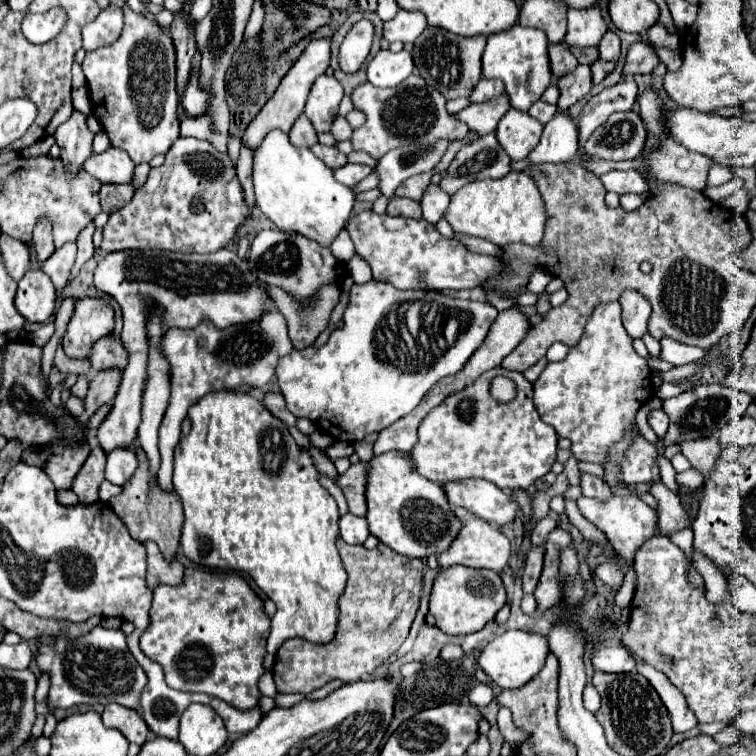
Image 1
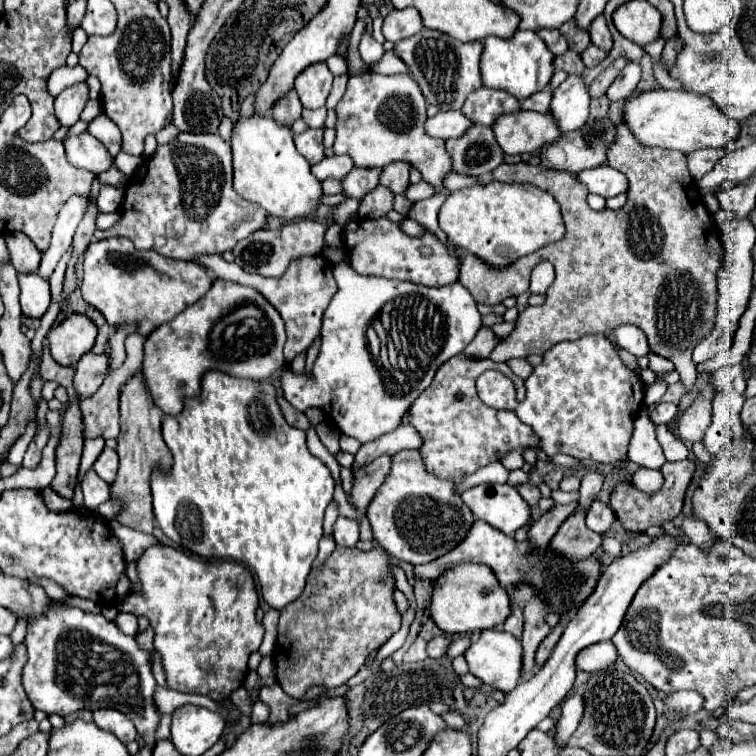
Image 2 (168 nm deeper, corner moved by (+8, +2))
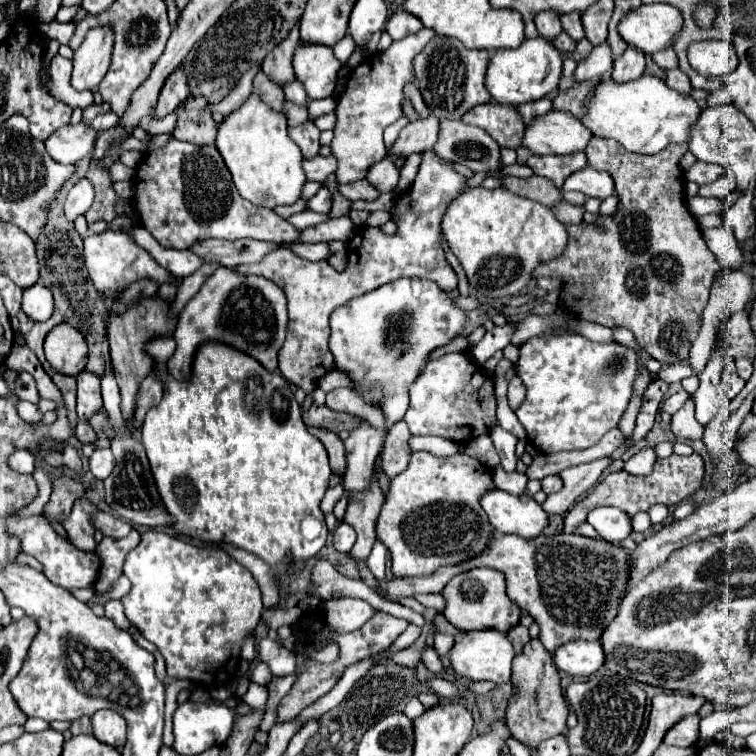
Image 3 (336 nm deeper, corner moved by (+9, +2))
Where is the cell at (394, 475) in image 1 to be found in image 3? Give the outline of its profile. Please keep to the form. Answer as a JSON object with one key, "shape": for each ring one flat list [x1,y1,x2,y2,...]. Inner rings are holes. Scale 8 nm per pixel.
{"shape":[[412,452,408,468,392,478,386,502,376,520,376,536,392,554,394,576,428,576,444,564,458,564,486,550,486,544,494,532,478,498,494,488,490,468,464,454,454,454,448,458,438,458,428,452]]}

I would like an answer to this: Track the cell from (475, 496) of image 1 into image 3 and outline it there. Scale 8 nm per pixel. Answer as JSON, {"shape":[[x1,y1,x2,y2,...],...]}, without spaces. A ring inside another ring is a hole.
{"shape":[[500,488,482,494,480,506,484,508,490,524,500,534,516,534,520,538,536,538,548,524,548,516,534,498,522,494,514,496]]}

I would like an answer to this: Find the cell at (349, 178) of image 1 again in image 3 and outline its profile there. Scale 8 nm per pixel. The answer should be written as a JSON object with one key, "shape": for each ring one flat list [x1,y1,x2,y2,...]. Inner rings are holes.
{"shape":[[314,156,314,158,308,158,302,162,302,168,306,172,306,178,308,180,316,180,316,182,326,182,330,174,336,172,338,168,338,162,334,156]]}

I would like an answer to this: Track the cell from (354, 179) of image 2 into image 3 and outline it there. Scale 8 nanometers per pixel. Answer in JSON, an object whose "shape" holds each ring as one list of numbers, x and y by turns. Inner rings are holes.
{"shape":[[326,184,316,192,316,196,308,200,308,208,314,212,328,212,332,208,332,192]]}

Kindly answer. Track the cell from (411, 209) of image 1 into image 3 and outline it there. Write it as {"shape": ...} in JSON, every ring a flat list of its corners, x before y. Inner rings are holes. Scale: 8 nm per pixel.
{"shape":[[366,180,338,184,338,192,348,200,364,200,364,202,372,202,380,196,380,192,374,190,374,186,370,186,370,182,366,182]]}

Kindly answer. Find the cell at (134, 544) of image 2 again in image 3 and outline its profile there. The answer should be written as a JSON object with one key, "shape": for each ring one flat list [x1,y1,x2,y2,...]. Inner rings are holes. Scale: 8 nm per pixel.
{"shape":[[98,512,94,526,96,526,96,530,102,530,104,536,114,536,114,538,124,538,132,530,132,526,128,522,124,522,122,518,116,518,108,512]]}

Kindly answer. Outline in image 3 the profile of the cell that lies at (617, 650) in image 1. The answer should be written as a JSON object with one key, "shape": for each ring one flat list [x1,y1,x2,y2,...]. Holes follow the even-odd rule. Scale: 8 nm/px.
{"shape":[[572,640,554,652,554,662,558,670,572,676,590,676,604,664,604,650,598,640]]}

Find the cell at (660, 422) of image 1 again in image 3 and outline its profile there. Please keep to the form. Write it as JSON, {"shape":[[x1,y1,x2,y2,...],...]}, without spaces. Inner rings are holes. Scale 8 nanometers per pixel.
{"shape":[[680,390,674,396,668,396,666,402,664,402,664,406,662,406,662,410,668,412,668,414,674,414,674,412,678,412,682,408,682,404,686,402,686,398,688,398,688,392,686,390]]}

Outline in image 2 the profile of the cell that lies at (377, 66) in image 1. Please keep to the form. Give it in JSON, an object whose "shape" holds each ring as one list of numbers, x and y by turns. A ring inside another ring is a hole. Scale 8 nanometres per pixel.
{"shape":[[365,30,363,36,361,36,361,44,359,44,359,52,361,52,361,58,367,66,373,66,375,62,381,60,383,56,383,46,379,42,375,42,375,38]]}

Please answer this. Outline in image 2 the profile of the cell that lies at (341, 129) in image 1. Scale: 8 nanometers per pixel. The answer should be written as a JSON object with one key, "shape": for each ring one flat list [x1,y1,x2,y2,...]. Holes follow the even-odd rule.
{"shape":[[319,108,319,110,303,110,301,118,307,122,307,126,311,128,323,128,325,126,325,114,327,108]]}

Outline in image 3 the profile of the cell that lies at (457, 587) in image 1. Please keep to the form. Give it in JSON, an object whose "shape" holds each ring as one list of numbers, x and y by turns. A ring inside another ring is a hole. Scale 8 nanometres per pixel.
{"shape":[[474,568,470,572,454,576,442,590,442,596,446,600,446,608,442,614,458,630,496,628,500,632,508,632,520,620,520,608,506,596,504,574,492,568]]}

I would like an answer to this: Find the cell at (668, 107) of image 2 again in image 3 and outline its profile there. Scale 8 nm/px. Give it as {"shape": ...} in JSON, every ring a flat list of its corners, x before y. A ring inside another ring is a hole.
{"shape":[[606,74,594,88,590,110,582,118,582,124,588,126,594,136,616,138,630,152,658,154,666,146,686,142,686,138,690,138,690,126,694,126,694,118,698,118,700,112,702,108,694,98,670,90,660,78,644,74,638,80,616,84]]}

